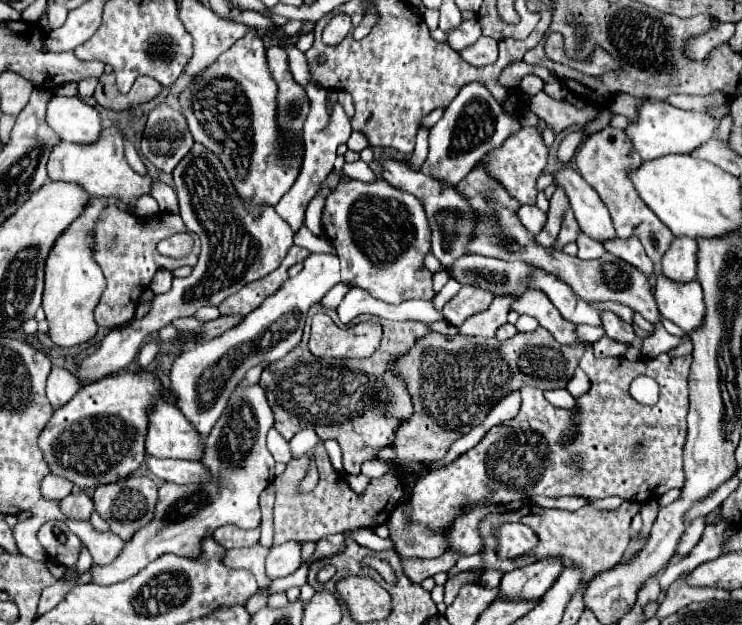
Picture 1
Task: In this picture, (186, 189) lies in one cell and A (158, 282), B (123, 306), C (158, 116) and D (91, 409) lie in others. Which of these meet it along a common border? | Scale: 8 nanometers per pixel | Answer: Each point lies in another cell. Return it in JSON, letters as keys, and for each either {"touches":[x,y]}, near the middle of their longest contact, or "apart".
{"A":{"touches":[166,291]},"B":{"touches":[183,222]},"C":{"touches":[182,158]},"D":{"touches":[105,375]}}

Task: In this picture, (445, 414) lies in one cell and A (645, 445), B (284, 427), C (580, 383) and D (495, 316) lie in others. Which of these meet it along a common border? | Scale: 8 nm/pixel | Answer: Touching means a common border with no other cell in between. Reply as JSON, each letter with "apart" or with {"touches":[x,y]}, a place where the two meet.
{"A":{"touches":[531,385]},"B":{"touches":[405,385]},"C":{"touches":[570,378]},"D":{"touches":[477,336]}}

